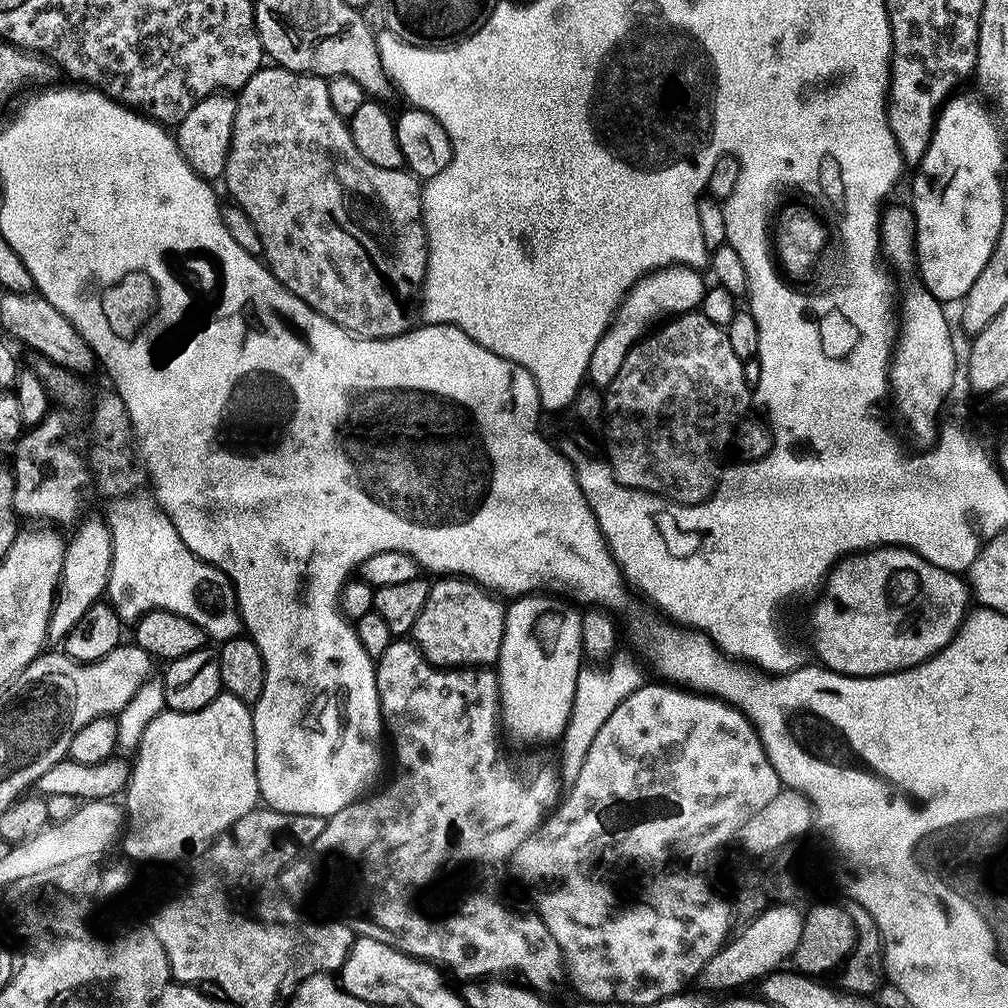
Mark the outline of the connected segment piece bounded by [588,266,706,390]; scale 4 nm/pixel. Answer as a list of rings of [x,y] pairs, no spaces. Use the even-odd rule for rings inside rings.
[[[677,266],[654,272],[636,283],[632,293],[625,298],[624,305],[617,312],[602,342],[598,342],[598,348],[594,350],[594,358],[590,358],[588,380],[595,387],[606,390],[614,382],[614,378],[618,378],[632,347],[645,339],[657,325],[669,318],[697,311],[704,303],[706,291],[706,283],[704,284],[700,275],[699,271]]]

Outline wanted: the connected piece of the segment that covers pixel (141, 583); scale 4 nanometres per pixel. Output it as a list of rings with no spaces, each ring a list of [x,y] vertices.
[[[133,494],[121,496],[115,501],[112,513],[106,516],[109,528],[112,529],[113,560],[109,574],[107,599],[116,609],[121,621],[132,626],[143,619],[148,612],[168,611],[170,614],[181,616],[194,624],[209,641],[223,642],[235,640],[242,621],[236,606],[236,597],[232,585],[228,583],[227,576],[214,566],[202,562],[178,538],[178,530],[174,530],[174,522],[164,509],[160,501],[151,495]]]

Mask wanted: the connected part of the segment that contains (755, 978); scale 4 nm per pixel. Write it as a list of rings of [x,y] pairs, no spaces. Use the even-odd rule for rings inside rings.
[[[780,902],[777,905],[777,908],[766,909],[740,937],[737,935],[710,961],[702,977],[702,984],[710,991],[732,992],[735,988],[764,981],[781,971],[787,960],[789,963],[795,957],[802,942],[805,909],[800,909],[796,902]]]

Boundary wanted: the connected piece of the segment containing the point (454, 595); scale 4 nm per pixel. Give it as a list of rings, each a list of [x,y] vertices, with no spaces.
[[[440,578],[428,589],[428,601],[410,636],[436,668],[488,668],[500,656],[506,628],[506,604],[489,589],[463,578]]]

